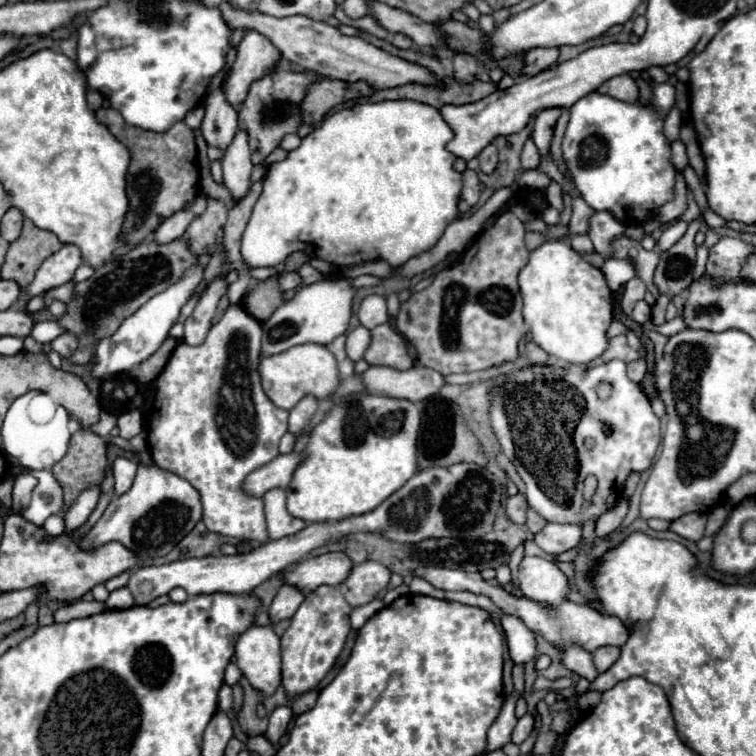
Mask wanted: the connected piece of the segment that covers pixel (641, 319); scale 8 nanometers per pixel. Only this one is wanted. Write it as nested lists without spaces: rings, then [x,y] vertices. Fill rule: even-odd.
[[[639,301],[637,305],[635,305],[635,309],[633,309],[633,313],[631,313],[631,319],[635,321],[635,323],[647,323],[649,319],[651,319],[651,307],[645,303],[645,301]]]

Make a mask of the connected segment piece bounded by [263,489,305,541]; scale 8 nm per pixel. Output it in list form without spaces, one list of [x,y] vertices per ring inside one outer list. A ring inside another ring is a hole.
[[[285,489],[267,491],[267,495],[263,495],[263,501],[265,501],[265,517],[267,517],[269,539],[275,541],[275,539],[281,539],[287,535],[295,535],[305,527],[305,523],[301,519],[295,519],[293,515],[287,513]]]

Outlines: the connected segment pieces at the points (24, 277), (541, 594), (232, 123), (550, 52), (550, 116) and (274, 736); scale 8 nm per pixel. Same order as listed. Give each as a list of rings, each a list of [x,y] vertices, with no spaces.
[[[25,219],[21,237],[9,245],[9,251],[1,265],[1,279],[11,279],[19,283],[19,287],[27,287],[39,269],[39,263],[43,263],[43,259],[61,247],[63,245],[59,243],[57,235],[37,229],[29,219]]]
[[[523,557],[519,565],[519,583],[523,597],[547,607],[559,607],[567,601],[571,591],[567,575],[555,561],[543,557]]]
[[[217,89],[213,95],[207,97],[201,131],[205,141],[211,147],[221,149],[221,153],[227,151],[227,147],[231,145],[237,133],[237,109],[225,101],[225,95],[221,89]]]
[[[537,47],[525,53],[523,61],[523,75],[537,75],[541,71],[545,71],[547,67],[551,67],[559,57],[559,49],[557,47]]]
[[[547,109],[547,111],[541,111],[535,117],[535,129],[533,129],[531,137],[533,137],[533,143],[537,145],[537,151],[539,151],[541,159],[549,157],[553,127],[555,127],[555,121],[557,121],[559,113],[561,113],[561,109]]]
[[[277,707],[271,717],[269,717],[269,729],[265,733],[265,737],[271,741],[271,743],[279,743],[279,739],[285,735],[287,727],[289,727],[289,721],[291,721],[293,713],[291,713],[291,707]]]

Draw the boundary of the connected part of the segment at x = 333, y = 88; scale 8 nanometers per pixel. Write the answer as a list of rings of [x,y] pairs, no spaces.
[[[321,79],[311,87],[307,99],[303,101],[303,121],[313,125],[325,119],[325,115],[339,103],[369,97],[373,93],[371,85],[365,81],[357,83],[343,83],[337,79]]]

